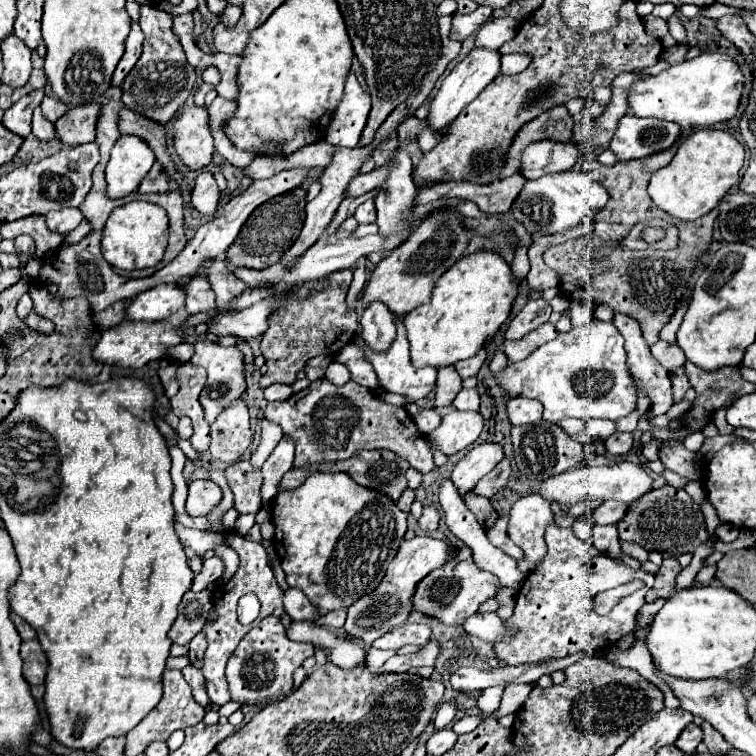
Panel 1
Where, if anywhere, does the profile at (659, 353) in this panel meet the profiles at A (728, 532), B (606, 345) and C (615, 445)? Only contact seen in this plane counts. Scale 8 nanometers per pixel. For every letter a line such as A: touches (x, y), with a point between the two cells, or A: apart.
A: apart
B: apart
C: apart

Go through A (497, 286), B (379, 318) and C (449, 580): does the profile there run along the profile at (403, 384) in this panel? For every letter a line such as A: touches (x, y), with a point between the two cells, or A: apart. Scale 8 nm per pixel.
A: touches (409, 350)
B: touches (388, 347)
C: apart

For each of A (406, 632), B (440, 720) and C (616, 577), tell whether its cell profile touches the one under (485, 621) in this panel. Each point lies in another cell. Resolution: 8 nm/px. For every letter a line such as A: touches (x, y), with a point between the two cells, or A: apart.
A: apart
B: apart
C: touches (503, 634)

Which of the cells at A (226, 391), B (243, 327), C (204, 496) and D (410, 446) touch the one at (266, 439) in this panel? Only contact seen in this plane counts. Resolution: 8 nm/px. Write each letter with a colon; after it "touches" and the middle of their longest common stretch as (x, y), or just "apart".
A: apart
B: apart
C: apart
D: touches (275, 423)

